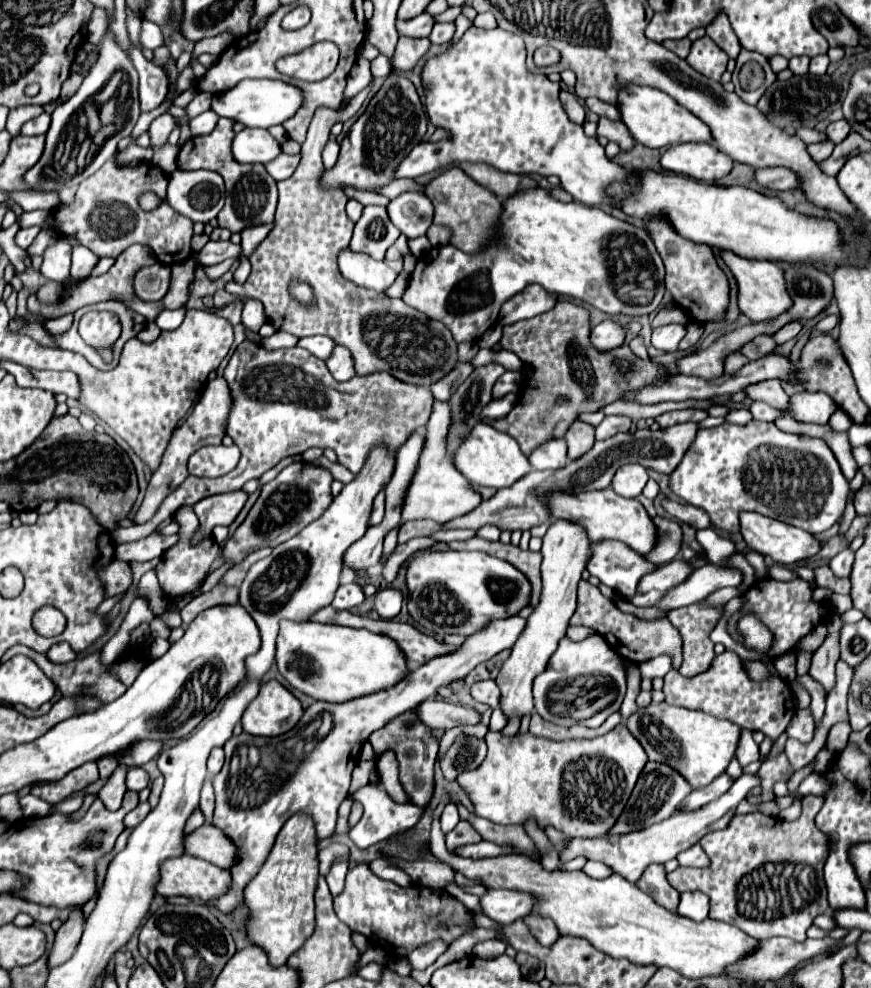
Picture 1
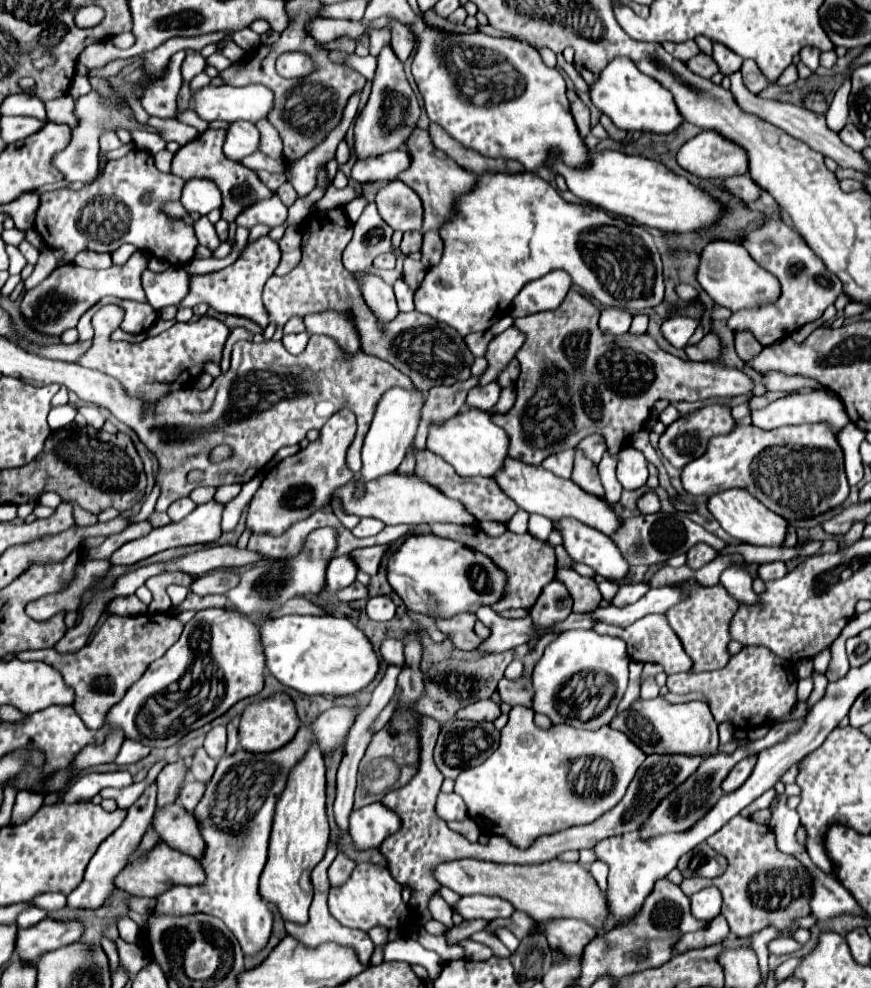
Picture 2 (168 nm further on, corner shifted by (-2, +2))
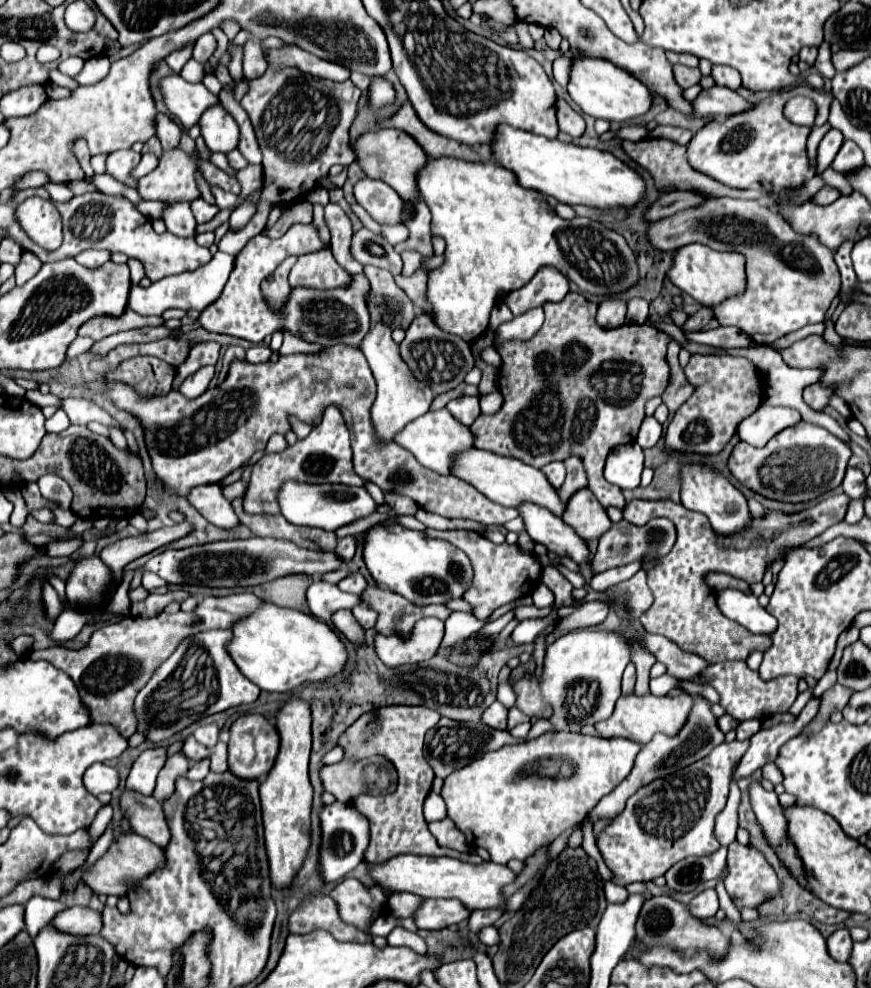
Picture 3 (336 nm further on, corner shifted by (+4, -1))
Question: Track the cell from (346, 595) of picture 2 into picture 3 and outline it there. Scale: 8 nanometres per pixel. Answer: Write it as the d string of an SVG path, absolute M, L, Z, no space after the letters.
M351 573L343 581L339 581L337 585L339 585L339 589L343 589L347 593L355 593L355 595L361 595L367 589L367 581L363 579L361 573Z

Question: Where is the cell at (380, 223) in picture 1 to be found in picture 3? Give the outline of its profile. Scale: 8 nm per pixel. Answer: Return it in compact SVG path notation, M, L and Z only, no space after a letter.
M359 229L353 233L351 257L361 265L375 265L391 271L393 275L401 273L401 257L387 243L383 235L375 235L369 229Z

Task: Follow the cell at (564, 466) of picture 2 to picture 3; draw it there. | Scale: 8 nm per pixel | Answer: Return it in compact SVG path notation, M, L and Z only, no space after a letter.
M553 461L553 463L549 463L549 465L545 465L543 467L543 473L547 475L547 479L551 481L551 485L555 485L557 489L563 485L563 481L565 481L565 465L563 465L563 461Z

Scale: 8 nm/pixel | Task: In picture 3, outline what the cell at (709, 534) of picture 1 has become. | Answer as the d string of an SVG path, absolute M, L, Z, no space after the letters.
M721 589L717 591L717 605L721 609L721 613L733 621L737 621L739 625L743 625L745 629L749 629L751 633L759 635L759 633L773 633L775 631L775 617L771 613L767 613L755 595L745 595L739 589Z

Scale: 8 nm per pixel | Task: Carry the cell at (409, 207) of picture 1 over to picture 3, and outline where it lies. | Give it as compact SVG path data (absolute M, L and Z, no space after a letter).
M361 179L355 185L357 203L381 225L401 225L403 219L403 199L395 193L395 189L387 187L387 183L377 179Z

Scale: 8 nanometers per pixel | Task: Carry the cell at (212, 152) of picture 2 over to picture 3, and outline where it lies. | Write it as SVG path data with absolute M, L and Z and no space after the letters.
M175 147L175 149L167 149L163 151L161 159L159 159L159 165L155 171L151 171L149 175L141 177L139 179L139 193L141 197L149 199L149 201L167 201L167 203L177 203L177 201L193 201L199 197L199 189L197 189L197 181L195 181L195 173L201 173L203 179L209 183L209 185L215 185L215 187L221 187L223 191L231 191L231 193L241 193L241 185L235 177L223 173L221 169L217 169L213 163L201 159L199 155L199 149L195 149L195 157L185 153L183 149Z

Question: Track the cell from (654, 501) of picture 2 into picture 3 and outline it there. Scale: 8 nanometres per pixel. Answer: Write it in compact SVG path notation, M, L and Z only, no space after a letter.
M567 293L563 301L545 307L545 323L531 341L503 343L499 355L503 359L499 371L499 391L503 393L503 407L495 415L479 415L471 425L477 435L475 447L515 457L531 467L541 469L551 461L563 461L569 455L583 457L587 471L587 487L597 495L597 500L608 508L623 509L625 497L619 487L613 488L603 476L605 459L617 445L635 441L643 421L645 401L663 391L669 385L671 371L665 361L665 333L643 323L623 325L619 329L599 329L595 323L597 303L591 303L581 293Z

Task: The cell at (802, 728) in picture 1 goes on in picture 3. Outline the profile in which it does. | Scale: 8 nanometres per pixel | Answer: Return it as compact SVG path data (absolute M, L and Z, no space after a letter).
M749 741L721 743L687 769L639 789L639 793L627 801L623 813L615 817L597 839L607 867L615 873L613 881L619 885L653 881L665 875L681 857L707 855L719 849L713 835L713 821L727 803L733 769L747 749Z

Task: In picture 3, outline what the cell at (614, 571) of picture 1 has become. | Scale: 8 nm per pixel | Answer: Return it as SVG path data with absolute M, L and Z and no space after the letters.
M521 505L519 513L533 541L547 545L559 557L569 557L579 565L591 561L587 541L581 539L571 525L567 525L561 517L555 517L549 509L539 505Z

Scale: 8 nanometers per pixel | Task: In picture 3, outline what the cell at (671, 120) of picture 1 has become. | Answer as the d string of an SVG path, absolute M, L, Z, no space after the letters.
M573 59L567 91L583 113L605 121L625 123L629 119L645 115L653 107L651 91L631 73L605 59Z

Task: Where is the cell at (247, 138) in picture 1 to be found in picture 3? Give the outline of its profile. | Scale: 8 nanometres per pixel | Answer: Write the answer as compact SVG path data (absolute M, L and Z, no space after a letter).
M217 105L215 109L207 109L207 113L203 113L203 119L199 121L201 125L201 137L205 139L207 147L215 153L229 153L233 149L237 149L239 145L239 125L235 123L235 119L221 107Z

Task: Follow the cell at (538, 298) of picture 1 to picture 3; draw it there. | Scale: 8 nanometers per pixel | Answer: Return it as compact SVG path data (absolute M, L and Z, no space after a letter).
M541 269L527 285L511 291L505 297L505 305L515 317L527 313L533 307L543 307L547 301L557 303L569 291L569 281L557 269Z

